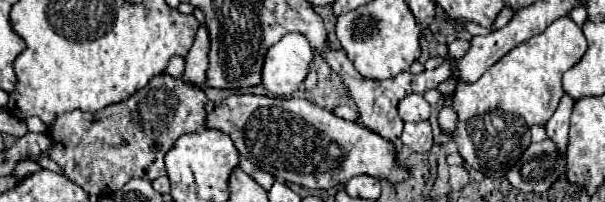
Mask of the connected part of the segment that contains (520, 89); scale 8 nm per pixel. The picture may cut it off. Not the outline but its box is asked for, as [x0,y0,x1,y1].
[451,16,587,176]

